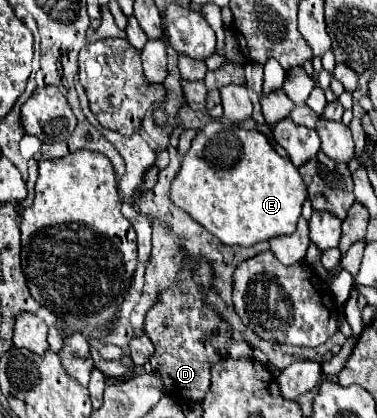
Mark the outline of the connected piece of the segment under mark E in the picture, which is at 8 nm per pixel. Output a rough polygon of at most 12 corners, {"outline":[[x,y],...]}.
{"outline":[[209,122],[171,200],[229,246],[293,234],[307,198],[259,130]]}

